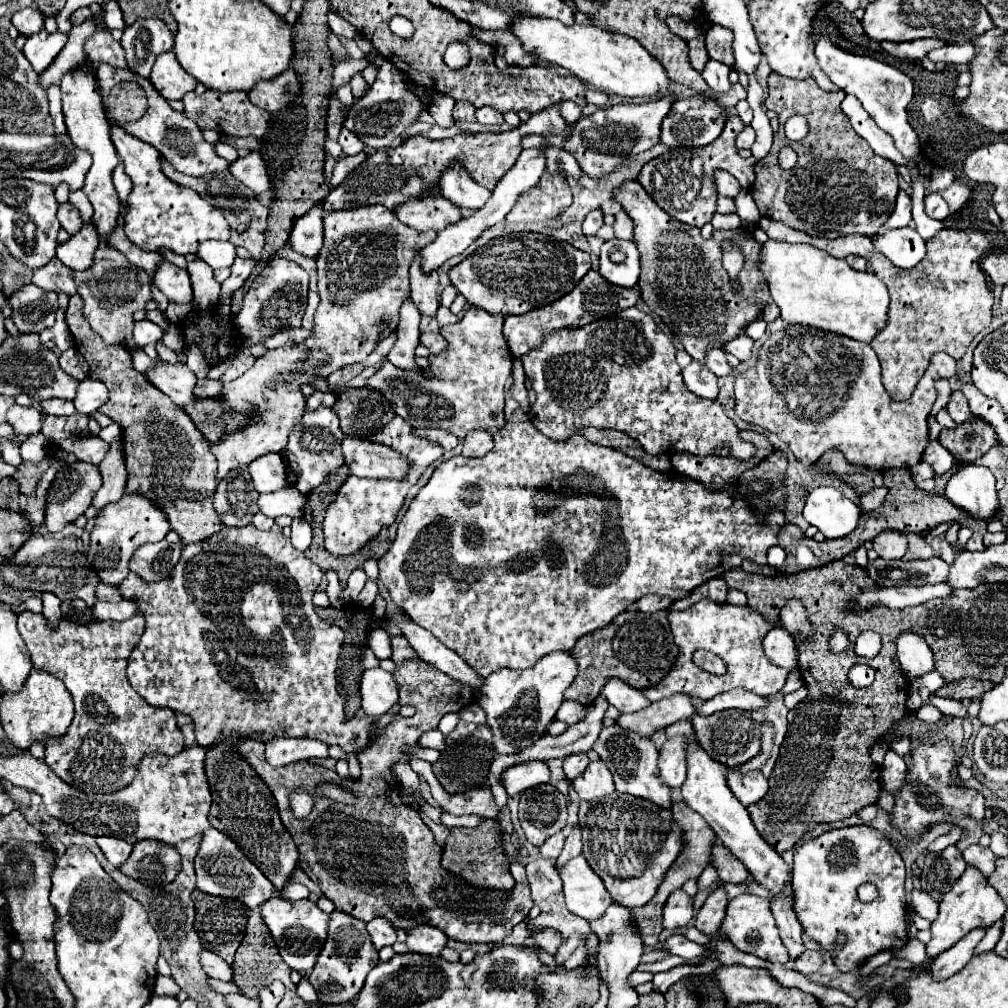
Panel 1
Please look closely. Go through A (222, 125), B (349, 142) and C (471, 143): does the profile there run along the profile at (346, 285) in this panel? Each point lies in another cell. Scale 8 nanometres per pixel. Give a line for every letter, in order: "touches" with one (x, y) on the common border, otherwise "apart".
A: apart
B: apart
C: touches (360, 206)

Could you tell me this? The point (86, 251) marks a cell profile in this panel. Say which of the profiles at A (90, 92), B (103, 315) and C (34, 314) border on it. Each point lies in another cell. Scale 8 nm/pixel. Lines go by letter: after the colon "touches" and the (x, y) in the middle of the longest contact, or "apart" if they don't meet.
A: touches (96, 232)
B: touches (93, 260)
C: apart

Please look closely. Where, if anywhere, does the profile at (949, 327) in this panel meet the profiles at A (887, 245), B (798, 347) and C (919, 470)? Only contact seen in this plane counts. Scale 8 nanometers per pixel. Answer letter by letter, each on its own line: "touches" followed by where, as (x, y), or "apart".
A: touches (892, 262)
B: touches (918, 379)
C: apart

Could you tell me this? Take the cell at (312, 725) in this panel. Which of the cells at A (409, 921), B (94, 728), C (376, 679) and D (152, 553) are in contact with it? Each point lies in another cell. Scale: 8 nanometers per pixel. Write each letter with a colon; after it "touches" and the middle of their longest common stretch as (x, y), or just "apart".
A: touches (379, 734)
B: touches (128, 679)
C: touches (381, 714)
D: touches (163, 578)

